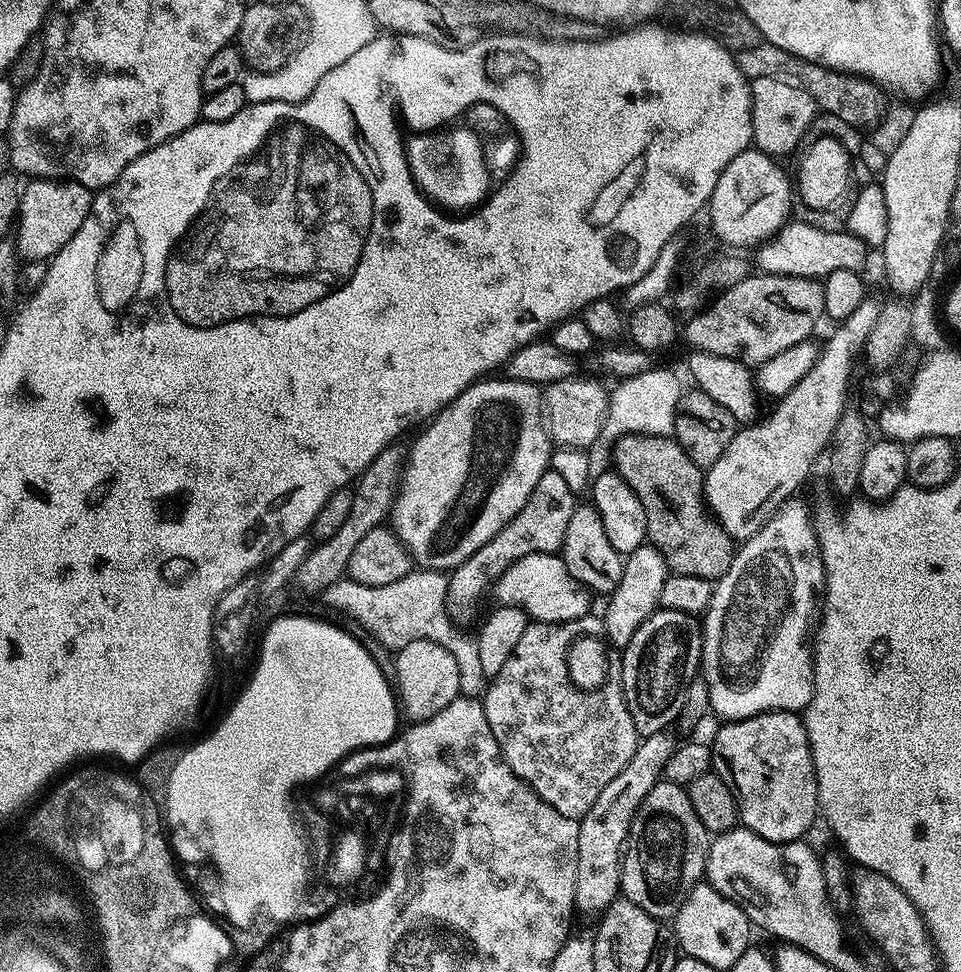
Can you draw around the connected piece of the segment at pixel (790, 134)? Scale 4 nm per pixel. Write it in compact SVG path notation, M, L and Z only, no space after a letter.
M758 78L751 81L750 87L752 90L752 138L755 147L773 158L788 156L796 147L799 149L805 143L811 130L811 123L818 115L814 98L810 98L810 94L806 94L806 90L798 86L778 82L778 78Z

